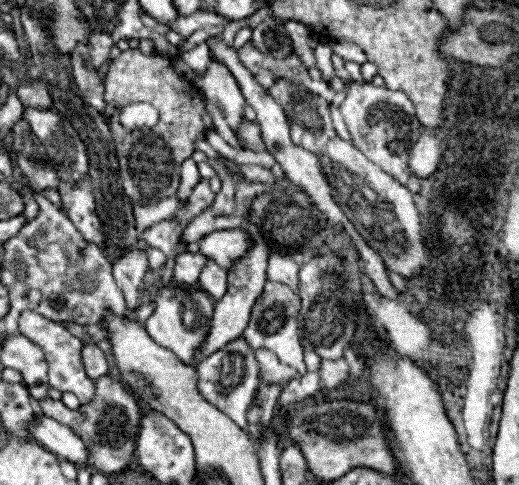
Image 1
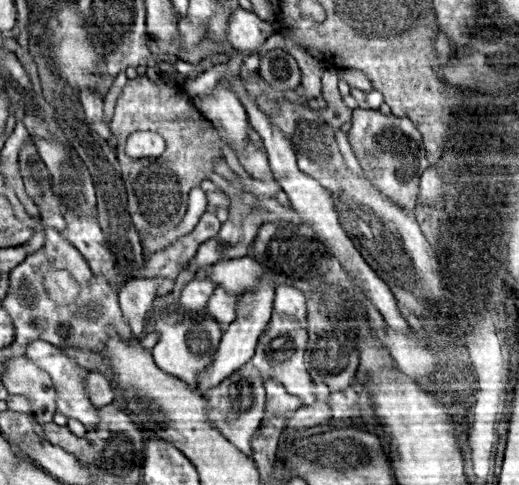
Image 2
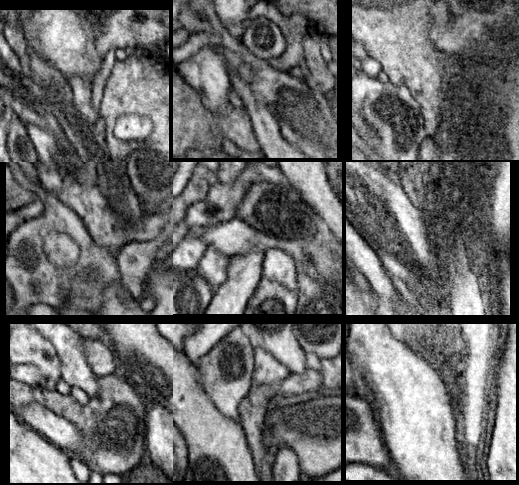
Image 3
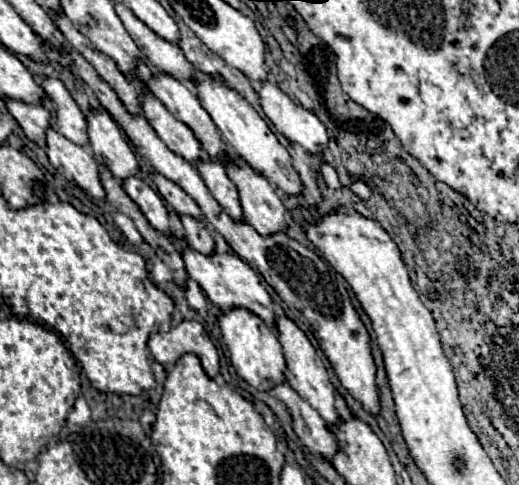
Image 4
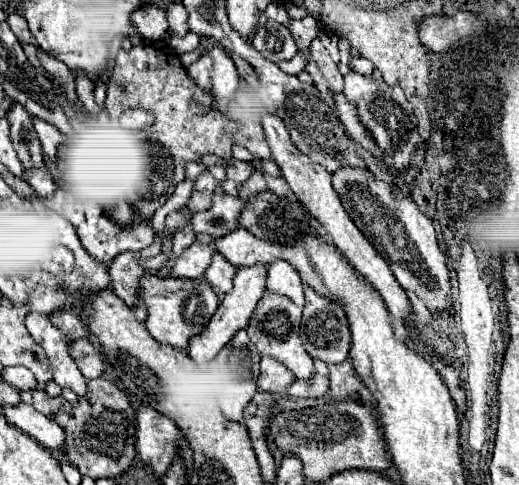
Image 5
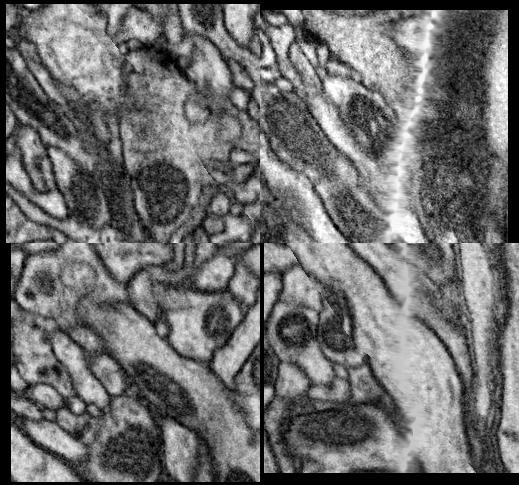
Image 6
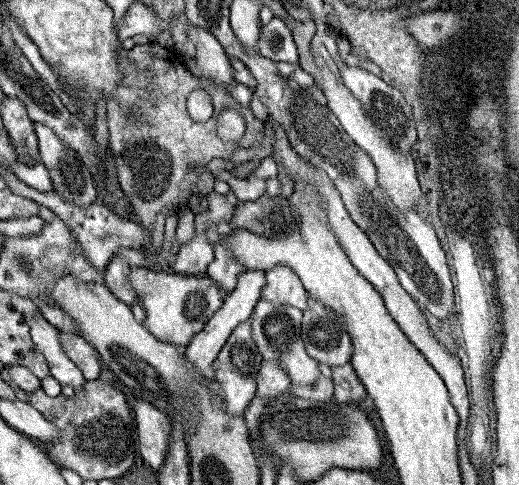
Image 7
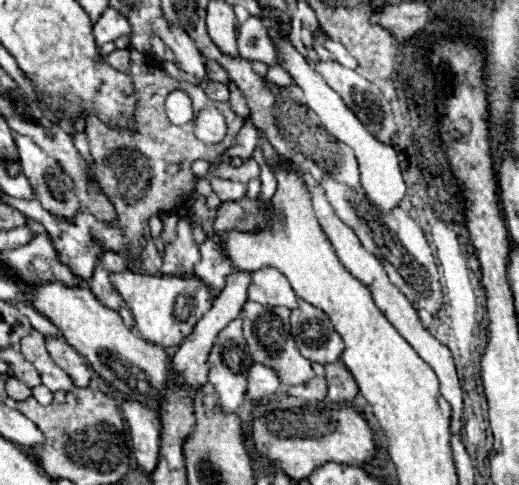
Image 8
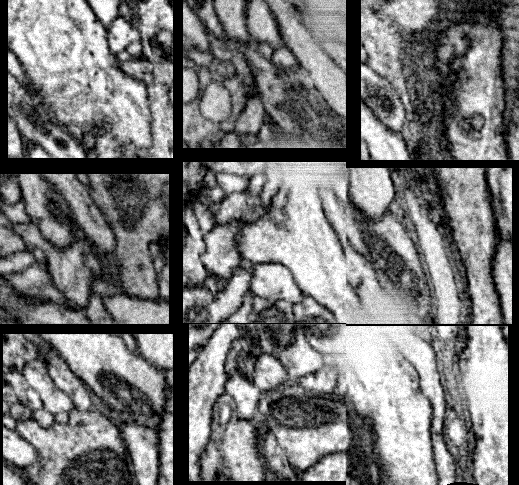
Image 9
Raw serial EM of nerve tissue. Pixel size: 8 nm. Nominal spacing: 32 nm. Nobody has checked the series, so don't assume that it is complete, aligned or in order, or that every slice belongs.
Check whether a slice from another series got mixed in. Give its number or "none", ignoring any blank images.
4

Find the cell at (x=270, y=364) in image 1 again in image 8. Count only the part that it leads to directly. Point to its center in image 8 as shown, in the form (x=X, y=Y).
(x=262, y=382)

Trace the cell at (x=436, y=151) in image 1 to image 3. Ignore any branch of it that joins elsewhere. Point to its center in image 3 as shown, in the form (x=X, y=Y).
(x=429, y=153)

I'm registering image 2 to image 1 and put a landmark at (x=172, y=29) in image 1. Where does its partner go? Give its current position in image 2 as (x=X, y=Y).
(x=179, y=57)

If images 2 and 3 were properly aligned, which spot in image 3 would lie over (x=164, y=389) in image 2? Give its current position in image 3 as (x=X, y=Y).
(x=167, y=358)

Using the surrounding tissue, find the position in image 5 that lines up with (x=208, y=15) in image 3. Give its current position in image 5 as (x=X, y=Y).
(x=218, y=19)

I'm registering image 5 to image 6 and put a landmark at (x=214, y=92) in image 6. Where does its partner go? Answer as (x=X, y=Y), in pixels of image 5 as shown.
(x=218, y=89)

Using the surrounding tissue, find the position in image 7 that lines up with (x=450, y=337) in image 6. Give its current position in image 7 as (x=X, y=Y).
(x=446, y=370)

